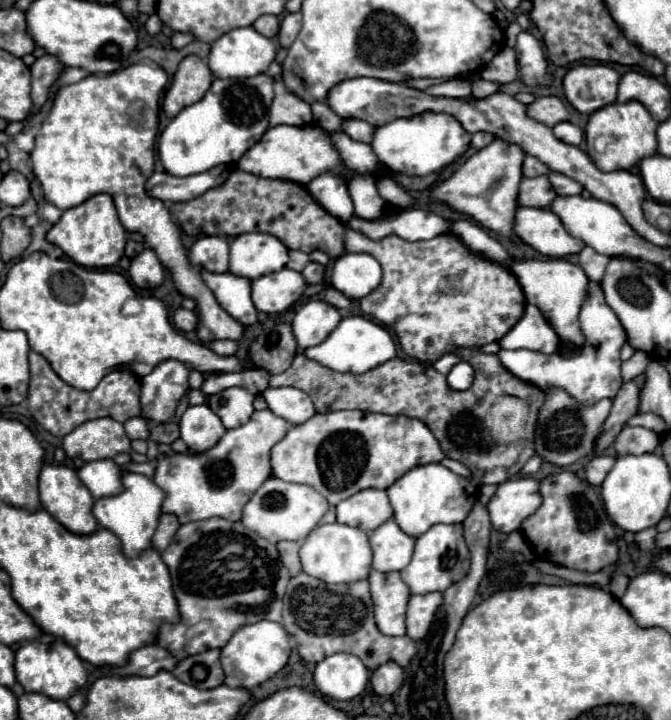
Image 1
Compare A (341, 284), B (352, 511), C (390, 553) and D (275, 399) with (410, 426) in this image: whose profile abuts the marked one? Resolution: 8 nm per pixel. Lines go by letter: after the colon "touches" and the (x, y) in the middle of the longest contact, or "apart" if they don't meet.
A: apart
B: touches (359, 491)
C: apart
D: touches (304, 421)

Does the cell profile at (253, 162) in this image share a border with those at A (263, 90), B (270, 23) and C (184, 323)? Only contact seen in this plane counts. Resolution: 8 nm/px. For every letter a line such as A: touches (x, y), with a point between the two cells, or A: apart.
A: touches (252, 146)
B: apart
C: apart

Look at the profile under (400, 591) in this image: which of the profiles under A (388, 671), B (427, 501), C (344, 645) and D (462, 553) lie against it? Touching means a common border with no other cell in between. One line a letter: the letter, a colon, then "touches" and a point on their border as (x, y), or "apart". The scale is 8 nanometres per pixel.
A: apart
B: apart
C: touches (374, 618)
D: touches (405, 583)

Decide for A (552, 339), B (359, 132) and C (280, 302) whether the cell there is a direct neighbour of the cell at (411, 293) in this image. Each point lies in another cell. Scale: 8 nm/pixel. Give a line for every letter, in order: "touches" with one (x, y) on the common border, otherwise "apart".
A: touches (514, 324)
B: apart
C: apart

